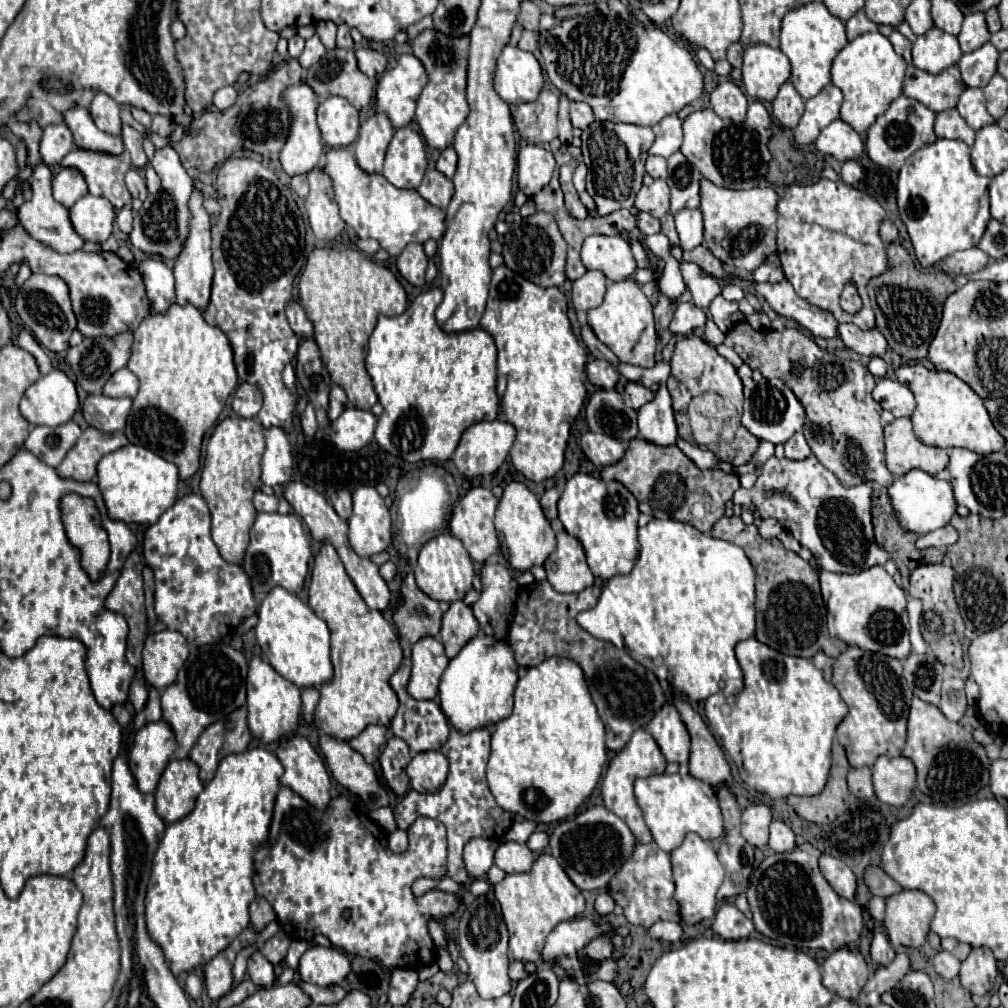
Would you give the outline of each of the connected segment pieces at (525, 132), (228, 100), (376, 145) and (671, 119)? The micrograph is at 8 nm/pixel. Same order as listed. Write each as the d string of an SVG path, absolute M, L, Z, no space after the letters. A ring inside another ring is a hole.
M543 90L535 102L515 108L513 120L521 138L529 144L545 144L557 138L557 102L559 96Z
M223 86L223 88L219 88L219 90L215 92L215 96L213 96L213 104L215 104L219 110L229 108L229 106L235 102L235 96L237 96L235 86Z
M375 112L367 122L363 122L355 142L355 160L361 170L367 174L383 172L383 158L393 132L395 130L391 128L391 122L381 112Z
M673 114L663 118L657 124L657 138L653 142L653 146L649 148L649 156L663 156L669 158L673 152L677 152L683 144L683 130L681 130L681 120Z

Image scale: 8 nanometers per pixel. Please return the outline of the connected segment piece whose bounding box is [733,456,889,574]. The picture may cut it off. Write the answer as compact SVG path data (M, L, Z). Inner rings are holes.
M775 456L765 462L753 488L739 488L733 494L733 502L739 506L755 506L761 518L777 518L801 546L807 546L819 568L829 572L861 572L875 564L885 564L889 554L875 544L871 528L871 482L845 488L839 478L827 470L815 456L805 460L777 460ZM769 488L785 490L795 502L779 494L767 494Z

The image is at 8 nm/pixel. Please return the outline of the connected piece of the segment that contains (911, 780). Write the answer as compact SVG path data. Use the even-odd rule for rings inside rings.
M879 756L871 770L875 794L881 802L903 806L909 800L915 788L915 766L911 760L907 760L905 756Z

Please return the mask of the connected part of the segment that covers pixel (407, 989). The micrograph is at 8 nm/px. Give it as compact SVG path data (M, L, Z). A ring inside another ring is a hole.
M395 968L391 976L391 988L389 988L389 1002L393 1006L397 1004L407 1004L413 990L417 986L417 972L405 970L405 968Z

